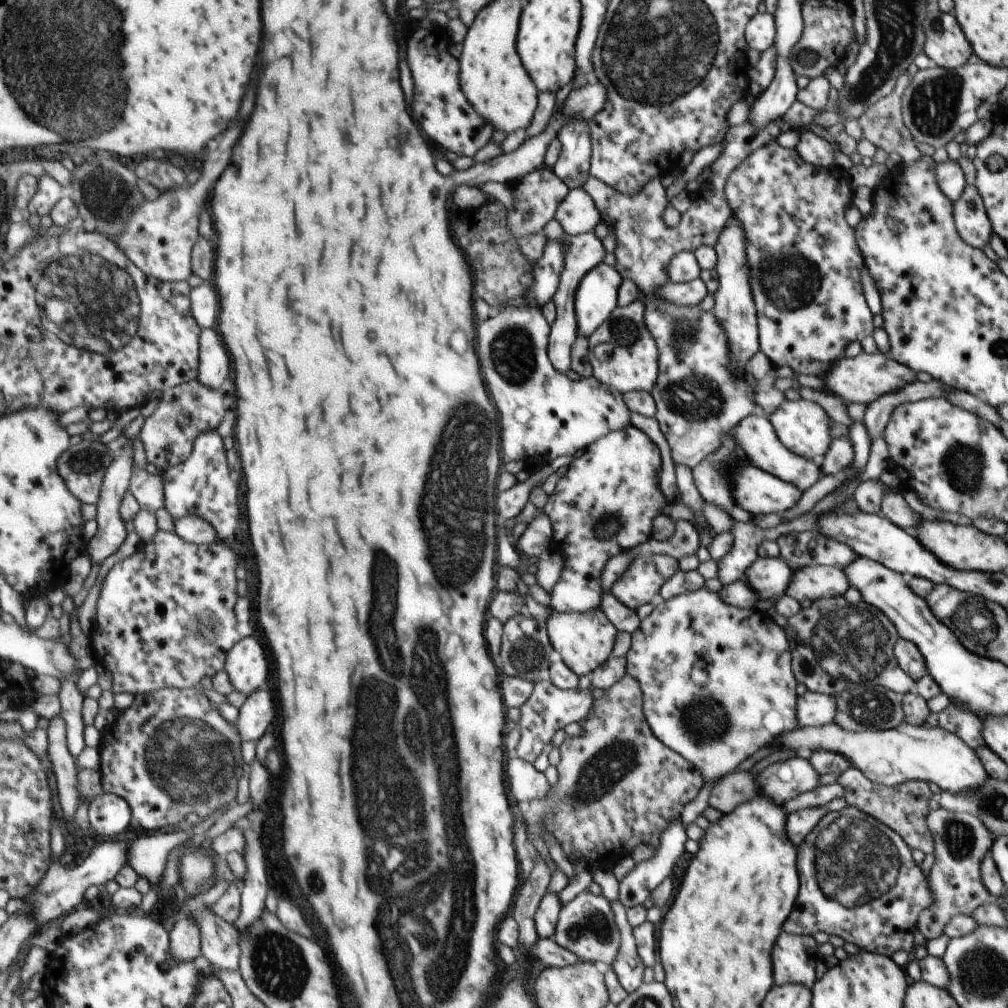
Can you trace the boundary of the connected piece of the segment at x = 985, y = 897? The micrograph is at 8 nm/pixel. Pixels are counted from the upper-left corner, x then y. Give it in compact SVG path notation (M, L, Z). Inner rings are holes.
M941 807L929 810L925 822L933 841L934 856L927 876L930 905L919 914L920 933L927 941L939 936L952 916L970 915L980 904L993 903L995 898L985 890L979 874L981 859L992 846L990 832L984 824L975 815Z

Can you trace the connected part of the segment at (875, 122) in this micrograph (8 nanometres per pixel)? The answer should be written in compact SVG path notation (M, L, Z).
M906 72L905 74L900 74L899 82L897 82L888 96L875 102L873 106L864 109L863 114L857 120L862 130L862 138L867 139L873 146L881 148L887 154L890 152L898 154L901 166L912 165L921 156L919 150L915 147L916 141L903 124L900 113L900 100L909 81L910 78L906 75Z

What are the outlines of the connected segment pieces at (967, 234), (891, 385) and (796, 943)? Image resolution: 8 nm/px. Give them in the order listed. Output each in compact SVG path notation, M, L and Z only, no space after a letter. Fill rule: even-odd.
M964 186L961 196L952 202L952 212L959 235L973 248L983 248L993 232L974 186Z
M862 352L852 358L843 357L836 360L828 369L826 375L822 377L826 389L828 391L831 389L833 396L837 396L843 401L858 402L864 405L872 403L875 399L879 399L880 396L899 391L915 380L915 372L907 365L902 365L881 352L872 355Z
M781 932L777 948L773 948L773 976L777 976L777 984L804 984L811 990L815 983L813 966L799 936Z

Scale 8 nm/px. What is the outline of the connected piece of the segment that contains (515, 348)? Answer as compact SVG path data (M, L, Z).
M547 239L541 258L536 260L534 270L536 282L525 296L530 303L529 306L507 308L503 312L493 313L490 318L478 325L477 350L481 352L481 366L485 368L489 392L500 412L504 461L521 460L527 469L535 468L537 464L543 466L557 456L576 456L602 436L631 426L630 410L616 388L603 384L593 376L571 381L565 374L553 368L551 360L547 360L549 326L540 308L555 294L559 286L560 270L563 267L563 245Z

